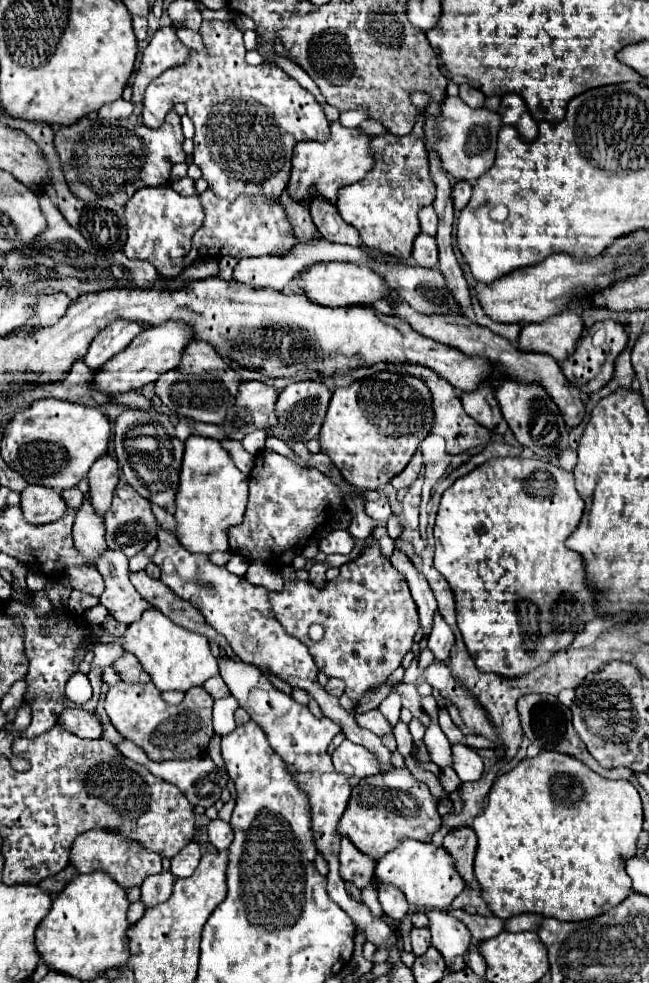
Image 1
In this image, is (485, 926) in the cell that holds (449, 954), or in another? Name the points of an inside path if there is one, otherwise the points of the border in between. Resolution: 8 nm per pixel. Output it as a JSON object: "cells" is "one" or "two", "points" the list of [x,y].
{"cells":"two","points":[[446,910],[449,915],[457,917],[457,919],[463,921],[470,928],[472,936],[471,949]]}

